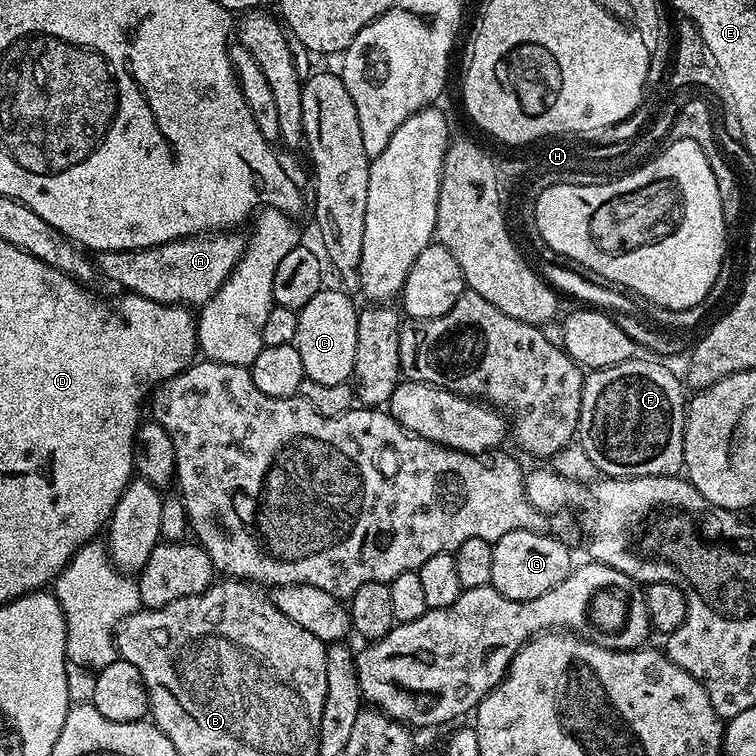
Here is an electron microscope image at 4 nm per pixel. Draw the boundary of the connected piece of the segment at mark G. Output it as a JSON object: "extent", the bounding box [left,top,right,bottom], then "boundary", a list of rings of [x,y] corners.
{"extent":[492,528,574,600],"boundary":[[[525,528],[502,534],[502,538],[498,538],[492,546],[492,587],[498,589],[506,598],[529,600],[538,598],[538,594],[546,594],[546,590],[554,590],[558,582],[565,580],[572,573],[574,561],[567,546],[548,535],[544,532],[531,532]]]}

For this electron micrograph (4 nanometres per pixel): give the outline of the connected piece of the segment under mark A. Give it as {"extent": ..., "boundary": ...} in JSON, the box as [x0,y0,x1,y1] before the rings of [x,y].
{"extent":[94,230,246,306],"boundary":[[[221,230],[202,236],[187,236],[185,240],[175,240],[159,244],[153,248],[143,248],[142,250],[106,250],[97,252],[94,256],[94,268],[100,272],[112,284],[124,288],[125,293],[142,298],[150,298],[159,304],[178,304],[185,306],[202,306],[226,282],[226,278],[232,272],[232,267],[240,261],[240,255],[245,250],[246,240],[239,236],[236,230]]]}

